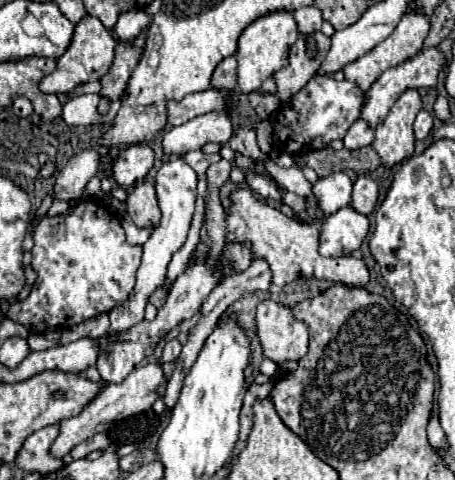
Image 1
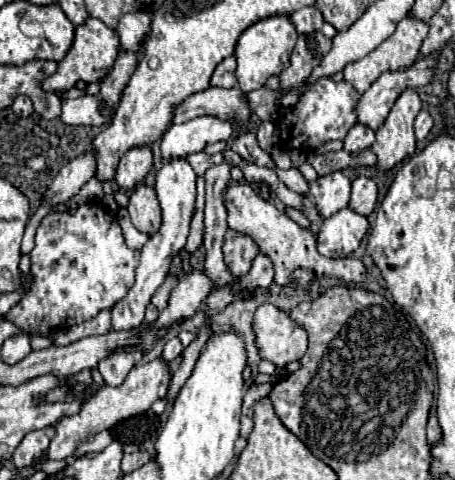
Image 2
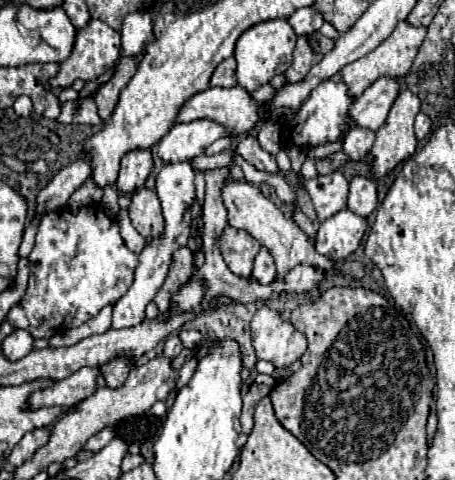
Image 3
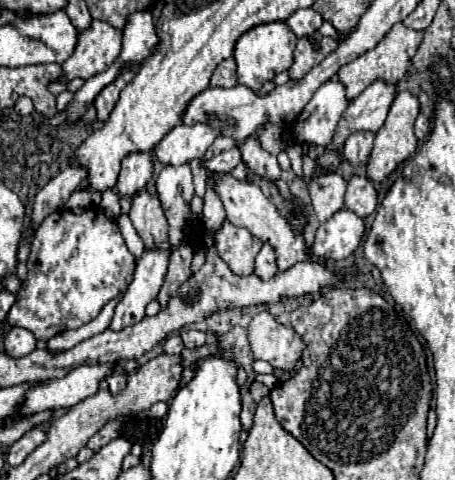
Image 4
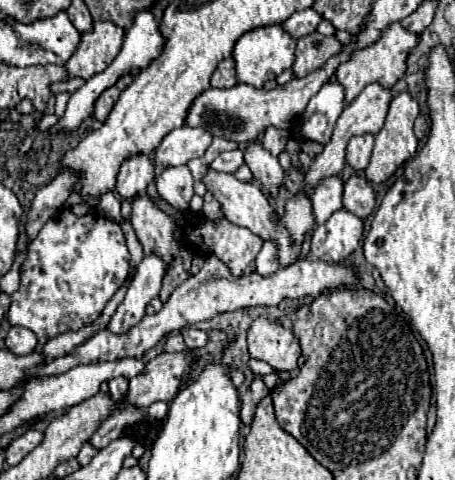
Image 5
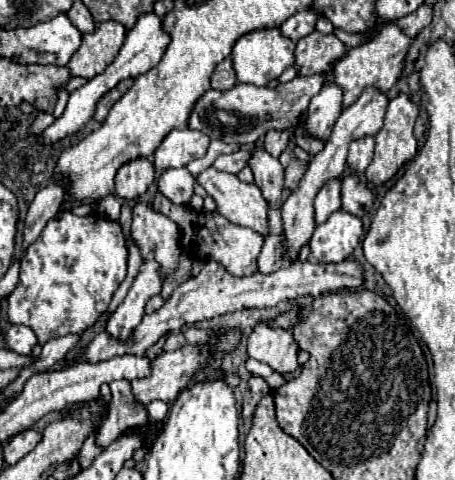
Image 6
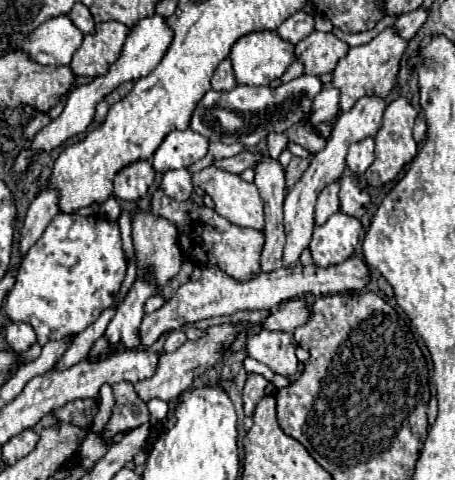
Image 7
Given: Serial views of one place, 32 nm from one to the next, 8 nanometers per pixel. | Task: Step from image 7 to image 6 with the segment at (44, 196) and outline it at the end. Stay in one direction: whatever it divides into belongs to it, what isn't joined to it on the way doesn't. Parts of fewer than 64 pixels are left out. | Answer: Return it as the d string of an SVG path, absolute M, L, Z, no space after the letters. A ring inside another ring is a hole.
M50 184L46 188L42 188L36 198L32 200L28 214L26 214L26 222L24 222L24 248L28 248L44 230L44 226L48 224L48 220L52 216L58 214L60 206L62 206L62 198L64 198L64 184Z

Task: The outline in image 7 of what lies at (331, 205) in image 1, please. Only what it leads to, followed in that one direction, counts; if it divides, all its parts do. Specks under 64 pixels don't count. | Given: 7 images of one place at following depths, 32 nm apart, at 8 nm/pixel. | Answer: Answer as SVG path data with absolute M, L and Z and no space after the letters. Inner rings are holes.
M338 182L328 184L328 188L324 188L318 196L318 204L316 204L316 226L324 224L332 214L336 214L340 210L340 200L338 200Z

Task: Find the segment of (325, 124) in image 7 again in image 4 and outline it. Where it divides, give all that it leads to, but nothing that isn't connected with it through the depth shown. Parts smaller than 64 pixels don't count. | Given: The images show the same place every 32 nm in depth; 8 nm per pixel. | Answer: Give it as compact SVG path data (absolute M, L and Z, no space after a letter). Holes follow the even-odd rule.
M324 82L302 114L290 126L288 136L298 144L322 144L328 146L334 138L336 124L342 112L348 108L346 88L340 82Z

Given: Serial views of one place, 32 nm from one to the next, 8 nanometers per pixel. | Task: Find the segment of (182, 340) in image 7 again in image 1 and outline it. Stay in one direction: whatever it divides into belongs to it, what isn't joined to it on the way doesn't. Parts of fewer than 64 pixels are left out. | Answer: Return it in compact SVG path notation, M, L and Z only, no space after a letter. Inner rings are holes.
M174 338L174 340L168 340L166 346L164 346L164 354L162 354L162 362L174 362L178 356L180 356L180 350L182 350L182 344Z

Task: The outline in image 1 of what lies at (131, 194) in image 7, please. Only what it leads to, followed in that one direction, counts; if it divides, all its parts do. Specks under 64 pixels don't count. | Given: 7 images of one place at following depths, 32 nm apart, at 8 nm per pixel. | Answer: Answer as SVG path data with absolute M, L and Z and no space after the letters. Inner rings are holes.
M134 144L126 150L110 150L110 156L114 158L112 176L118 186L126 188L142 180L154 164L154 152L148 144Z

